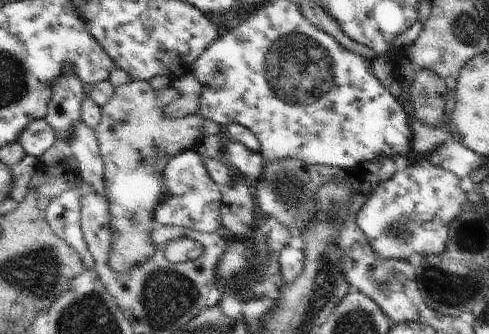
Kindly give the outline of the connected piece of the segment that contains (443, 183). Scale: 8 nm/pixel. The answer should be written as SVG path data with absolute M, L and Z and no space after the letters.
M418 161L412 163L411 166L407 163L400 164L398 170L394 173L394 176L390 180L382 180L380 184L376 184L376 188L372 188L372 194L368 196L368 200L364 202L363 208L358 210L358 216L356 216L356 224L358 224L359 231L364 231L372 250L382 258L382 260L390 260L390 258L396 258L396 260L406 260L408 262L409 258L414 254L420 254L423 257L427 256L438 256L446 250L446 244L448 244L448 226L454 222L460 216L460 212L464 206L469 202L470 195L468 192L464 191L460 187L458 176L450 171L444 170L442 167L433 167L429 162Z

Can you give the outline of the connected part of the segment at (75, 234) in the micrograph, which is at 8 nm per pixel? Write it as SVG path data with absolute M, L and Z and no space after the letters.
M79 187L63 192L47 209L46 218L50 228L62 239L71 244L82 260L83 268L95 270L95 260L88 252L81 225L81 204Z

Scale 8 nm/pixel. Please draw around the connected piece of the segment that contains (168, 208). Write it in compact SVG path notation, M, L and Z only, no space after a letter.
M189 149L171 158L164 169L164 180L168 196L162 206L156 208L154 222L157 227L178 226L194 228L203 233L216 233L223 229L221 222L221 200L225 187L216 184L196 150Z

